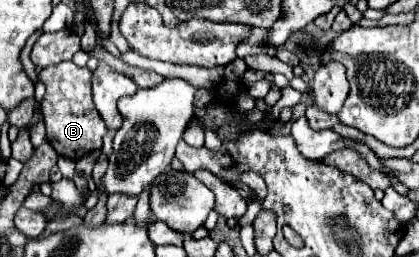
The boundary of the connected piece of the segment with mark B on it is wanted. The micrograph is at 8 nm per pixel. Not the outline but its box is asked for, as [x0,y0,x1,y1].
[39,62,107,160]

